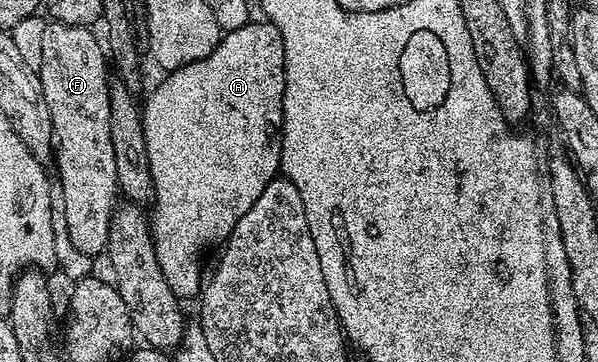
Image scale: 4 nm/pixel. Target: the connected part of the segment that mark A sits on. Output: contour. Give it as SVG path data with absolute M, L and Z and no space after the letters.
M251 22L240 26L236 30L225 33L222 41L208 54L208 58L200 58L183 68L176 68L165 73L166 76L158 85L149 89L142 109L142 125L144 126L144 146L148 148L148 170L150 171L150 187L152 189L152 207L148 212L150 236L154 240L156 262L160 262L160 270L164 270L164 278L168 278L168 286L172 286L174 295L179 298L185 296L197 297L204 287L202 276L202 255L206 248L213 244L225 245L226 239L236 230L236 222L252 210L256 198L264 194L264 186L272 182L279 175L282 166L282 99L284 98L284 42L281 31L269 22Z

